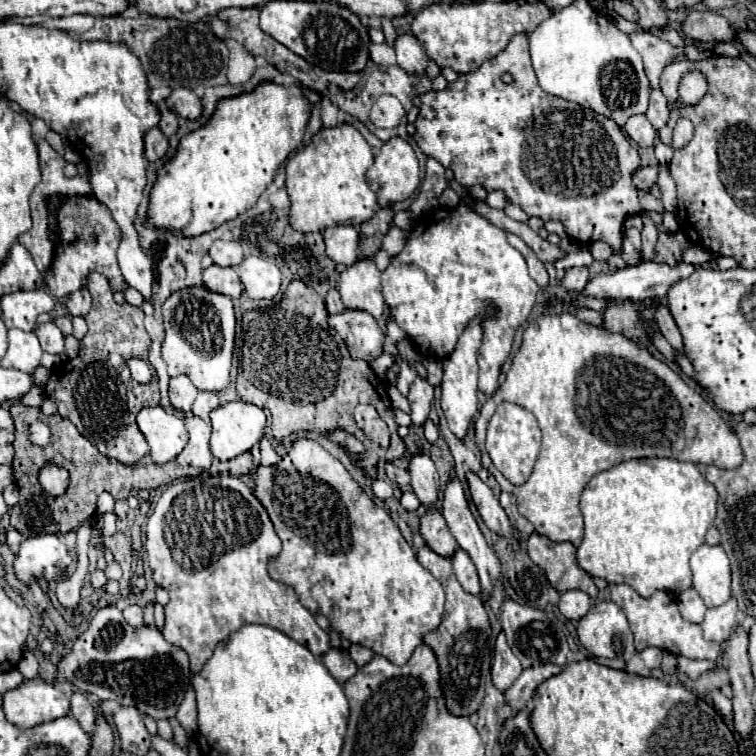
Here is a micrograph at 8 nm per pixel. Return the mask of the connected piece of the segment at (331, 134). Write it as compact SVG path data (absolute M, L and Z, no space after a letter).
M349 123L323 127L309 145L289 157L287 161L287 193L291 199L291 225L297 231L321 231L329 225L353 225L359 227L361 223L369 221L377 209L377 193L367 183L367 169L373 165L373 149L365 141L365 137Z

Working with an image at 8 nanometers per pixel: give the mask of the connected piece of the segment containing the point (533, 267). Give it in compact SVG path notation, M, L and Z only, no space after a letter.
M509 233L507 237L509 237L509 243L523 253L523 257L525 257L525 261L527 261L527 265L529 265L529 275L537 281L539 287L545 287L545 285L549 283L549 275L547 275L547 271L545 271L545 265L543 265L543 263L537 259L537 255L533 253L533 249L531 249L529 245L525 245L525 243L523 243L517 235L513 235L513 233Z

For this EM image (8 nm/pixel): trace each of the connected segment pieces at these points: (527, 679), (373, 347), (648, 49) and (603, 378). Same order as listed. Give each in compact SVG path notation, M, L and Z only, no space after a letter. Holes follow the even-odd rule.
M541 665L541 667L523 669L523 673L517 677L517 681L511 685L511 689L505 691L505 699L509 701L509 705L513 705L515 711L525 709L535 693L535 689L539 687L539 683L561 673L561 669L563 667L559 667L559 665Z
M345 309L343 313L331 315L329 325L343 337L349 353L353 359L365 359L365 361L375 361L383 353L383 331L379 329L377 321L373 319L371 313L361 311L361 309Z
M635 33L631 35L631 43L633 47L641 53L643 63L645 63L645 73L649 77L650 86L653 89L660 88L661 71L675 61L703 61L707 57L713 55L711 49L701 49L695 43L685 43L681 47L671 45L669 41L661 41L659 37L651 35L651 33Z
M571 313L541 315L523 331L523 345L511 361L505 383L491 399L485 401L479 413L481 415L475 421L475 443L481 451L481 467L495 475L501 491L507 491L517 499L519 513L535 525L537 533L549 537L551 541L571 541L575 547L583 539L579 495L589 479L599 471L639 457L673 457L677 461L691 461L701 467L717 465L721 469L735 469L741 465L741 445L733 429L727 427L717 409L691 389L679 373L675 373L665 361L657 359L647 347L637 345L621 333L609 333L603 327L583 323ZM501 401L517 403L519 407L531 411L543 433L539 459L525 485L509 483L493 467L489 453L485 451L485 429Z

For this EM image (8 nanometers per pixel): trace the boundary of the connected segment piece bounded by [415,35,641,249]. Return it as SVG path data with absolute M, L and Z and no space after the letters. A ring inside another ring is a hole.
M517 35L513 37L513 41L507 45L505 51L501 51L493 61L485 61L485 65L481 65L477 71L471 71L471 73L463 73L459 75L453 83L447 83L447 87L443 91L427 91L421 95L421 113L415 121L415 141L419 145L419 149L427 155L427 157L433 157L437 159L443 167L449 167L453 169L455 173L455 181L465 185L465 187L473 187L473 185L483 185L487 191L495 191L495 189L501 189L507 193L507 199L515 205L519 205L529 217L541 217L543 221L551 221L551 219L559 219L565 229L567 229L567 235L581 241L581 243L593 243L597 239L601 241L607 241L613 249L619 249L621 247L621 241L623 241L623 223L629 215L635 215L641 211L639 207L639 199L637 199L637 189L633 185L633 173L635 169L639 167L639 153L635 149L635 145L629 141L629 137L619 129L619 125L611 119L607 119L605 115L599 115L595 113L593 109L585 109L577 103L571 103L571 101L565 101L561 97L555 97L555 95L549 95L541 89L537 77L535 77L535 71L533 71L533 65L531 65L531 57L529 57L529 41L527 41L527 35ZM503 73L511 73L513 75L513 83L503 83L501 81L501 75Z

